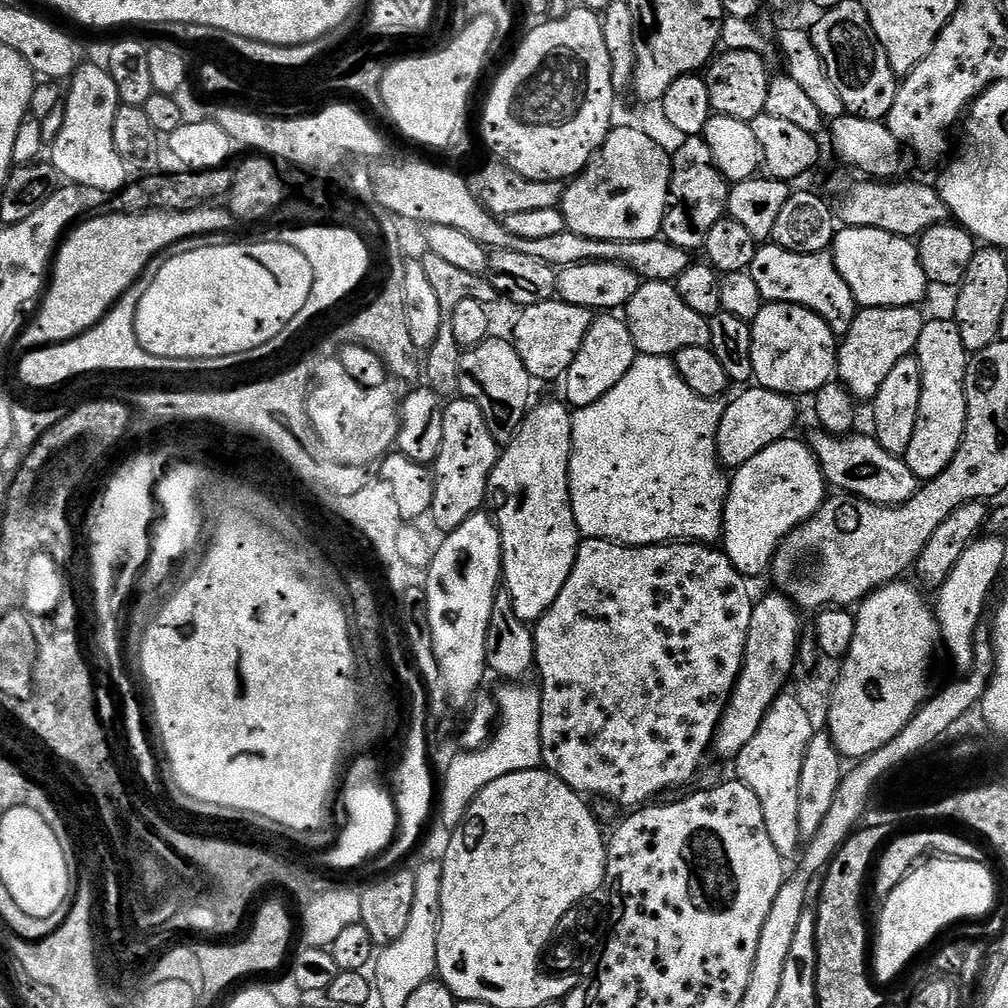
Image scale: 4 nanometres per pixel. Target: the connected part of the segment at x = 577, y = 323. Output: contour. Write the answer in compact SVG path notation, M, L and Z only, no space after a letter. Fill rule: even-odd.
M553 298L546 302L527 305L516 320L510 339L522 358L522 366L532 375L533 381L559 381L568 373L568 367L578 358L578 350L586 338L594 319L591 308L574 306L565 300Z

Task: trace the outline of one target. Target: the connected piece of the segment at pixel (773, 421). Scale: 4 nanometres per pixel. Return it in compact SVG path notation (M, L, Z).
M748 386L741 392L744 392L741 396L725 403L716 435L716 453L721 465L728 470L741 468L754 454L762 454L766 446L774 446L774 442L785 439L796 424L797 401L789 393L759 386Z

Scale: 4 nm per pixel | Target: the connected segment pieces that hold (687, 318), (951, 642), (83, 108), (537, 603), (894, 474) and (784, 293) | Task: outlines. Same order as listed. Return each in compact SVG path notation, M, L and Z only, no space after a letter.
M667 280L643 281L626 306L626 319L634 346L641 356L672 358L678 350L686 350L690 346L707 348L710 345L709 317L694 314L694 310L682 302L682 294L678 294L675 283Z
M991 534L983 538L973 540L971 546L958 558L950 578L941 586L934 596L934 611L936 621L940 627L940 639L943 647L948 647L952 660L960 670L968 670L973 667L975 659L976 633L981 631L980 619L984 616L984 607L988 604L988 595L1004 568L1004 544L1003 539Z
M81 63L80 67L72 73L70 83L66 88L66 99L63 101L65 106L65 121L55 133L56 141L51 141L50 152L52 148L52 157L50 163L61 177L64 176L69 185L79 186L81 189L89 190L93 188L100 194L111 194L120 191L125 184L129 183L130 165L124 159L124 155L114 144L114 118L118 110L122 107L118 98L118 86L114 86L114 78L108 73L107 67L96 64Z
M560 398L544 400L538 404L529 407L524 425L501 451L500 459L488 479L490 504L497 508L494 519L496 527L500 529L504 551L502 584L512 599L512 609L525 622L539 620L550 610L550 606L554 606L558 594L562 594L562 586L566 586L566 578L570 578L576 552L582 543L574 518L568 481L568 460L572 457L572 412L569 405Z
M816 430L810 439L810 447L824 472L824 479L829 485L841 488L841 493L869 500L871 504L895 506L910 502L920 487L921 481L910 470L903 458L882 450L875 435L856 436L845 434L834 436L831 432Z
M768 242L757 247L750 271L754 282L758 282L758 290L763 294L765 301L774 304L797 304L803 308L808 308L828 323L830 330L837 338L844 337L850 330L858 311L858 305L850 286L846 286L842 274L838 274L836 261L833 260L831 251L819 252L818 254L794 254Z

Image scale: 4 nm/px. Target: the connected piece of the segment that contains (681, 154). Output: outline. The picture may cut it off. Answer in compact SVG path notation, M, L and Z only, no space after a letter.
M689 136L671 157L672 180L668 184L668 211L664 213L663 239L689 250L703 249L710 230L725 219L729 181L716 168L710 146L700 136Z

